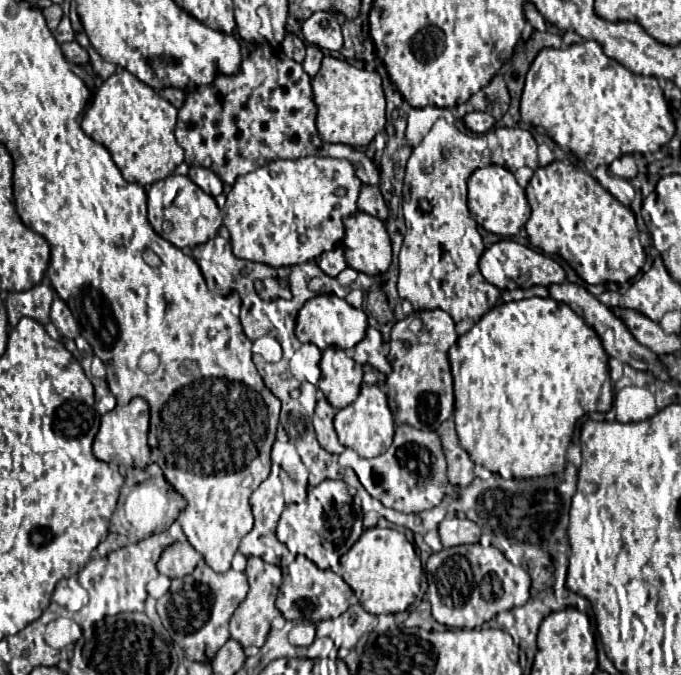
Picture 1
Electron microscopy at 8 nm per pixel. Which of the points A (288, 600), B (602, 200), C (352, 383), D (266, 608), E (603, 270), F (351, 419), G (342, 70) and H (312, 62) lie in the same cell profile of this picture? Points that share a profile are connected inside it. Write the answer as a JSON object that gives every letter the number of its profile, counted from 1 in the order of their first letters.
{"A":1,"B":2,"C":3,"D":4,"E":2,"F":5,"G":6,"H":7}

